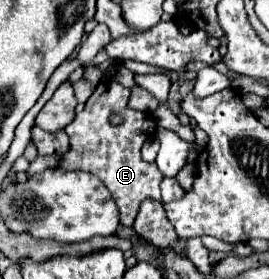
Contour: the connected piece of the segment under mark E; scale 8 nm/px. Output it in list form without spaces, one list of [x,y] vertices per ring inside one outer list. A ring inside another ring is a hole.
[[[104,79],[102,83],[98,83],[84,109],[76,113],[74,121],[64,127],[70,137],[70,149],[60,157],[58,167],[66,171],[74,169],[96,175],[112,193],[112,199],[116,199],[116,205],[120,209],[120,223],[132,227],[140,203],[146,197],[160,199],[160,183],[164,175],[158,171],[156,163],[148,163],[140,155],[144,141],[156,133],[156,119],[146,111],[132,109],[128,105],[128,99],[130,89],[122,87],[118,81]],[[112,115],[120,115],[124,121],[120,125],[112,125]]]

